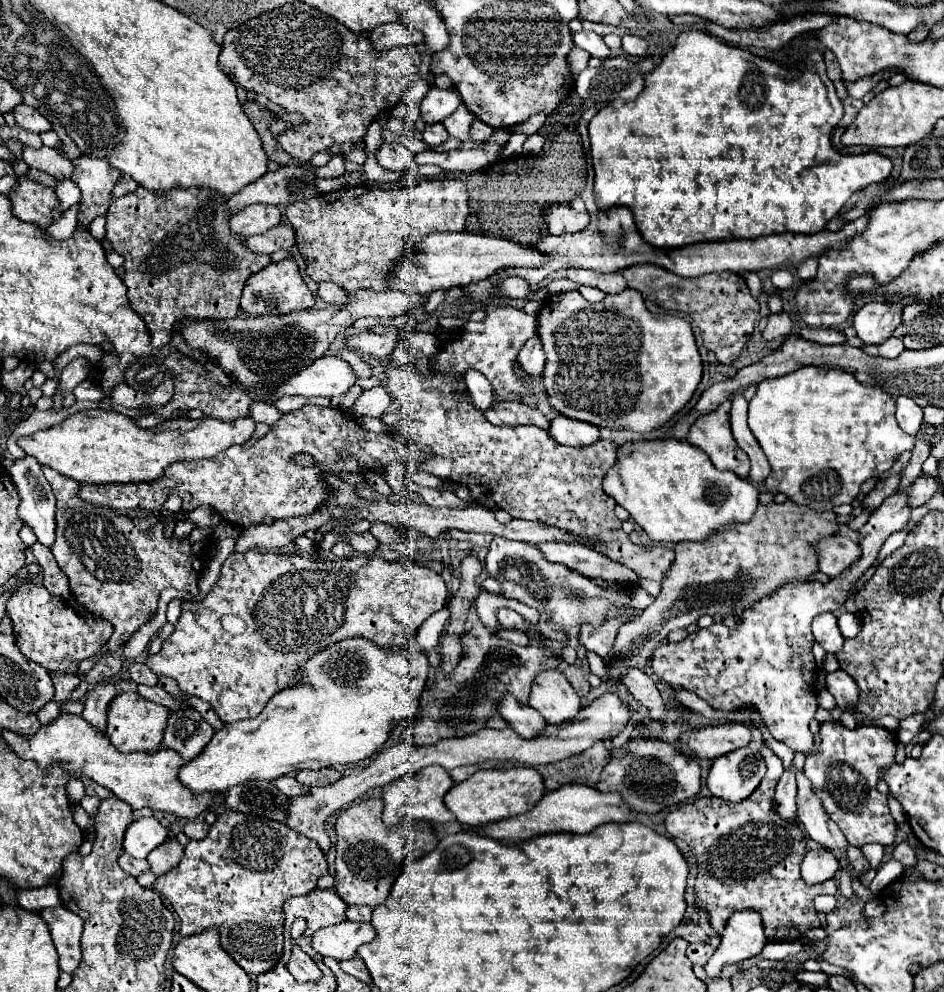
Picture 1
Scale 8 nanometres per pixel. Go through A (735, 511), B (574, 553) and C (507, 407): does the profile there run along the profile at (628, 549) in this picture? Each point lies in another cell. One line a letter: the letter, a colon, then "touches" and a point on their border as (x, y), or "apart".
A: touches (604, 478)
B: touches (618, 562)
C: touches (511, 425)

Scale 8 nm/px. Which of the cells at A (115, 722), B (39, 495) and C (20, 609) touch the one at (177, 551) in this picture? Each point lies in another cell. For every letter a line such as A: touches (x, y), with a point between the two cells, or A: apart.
A: apart
B: touches (55, 505)
C: touches (112, 625)

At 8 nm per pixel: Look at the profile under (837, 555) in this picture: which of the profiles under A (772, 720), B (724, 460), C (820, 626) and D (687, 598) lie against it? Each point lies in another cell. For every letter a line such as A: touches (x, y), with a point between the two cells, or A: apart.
A: touches (852, 566)
B: apart
C: apart
D: touches (817, 549)

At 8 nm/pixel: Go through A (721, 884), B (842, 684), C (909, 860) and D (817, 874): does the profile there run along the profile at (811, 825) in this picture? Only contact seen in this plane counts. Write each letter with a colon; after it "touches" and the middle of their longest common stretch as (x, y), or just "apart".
A: touches (802, 828)
B: apart
C: apart
D: touches (834, 857)

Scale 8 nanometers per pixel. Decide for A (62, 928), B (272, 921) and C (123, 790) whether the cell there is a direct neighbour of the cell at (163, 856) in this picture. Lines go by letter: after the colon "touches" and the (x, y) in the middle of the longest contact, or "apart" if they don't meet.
A: apart
B: touches (175, 865)
C: apart

